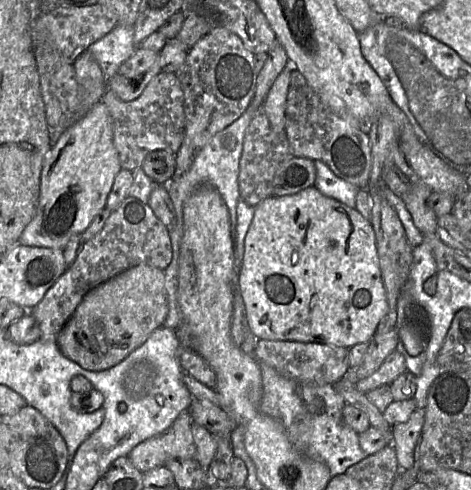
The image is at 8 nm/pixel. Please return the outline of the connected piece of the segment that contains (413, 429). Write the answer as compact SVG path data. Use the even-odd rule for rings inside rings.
M416 409L407 421L391 426L392 446L396 452L400 470L413 467L415 449L419 443L424 422L424 409Z

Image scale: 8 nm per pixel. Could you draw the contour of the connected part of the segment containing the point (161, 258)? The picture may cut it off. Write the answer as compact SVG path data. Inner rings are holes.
M127 196L110 212L103 228L83 243L74 262L47 290L41 301L27 310L39 324L41 336L38 340L56 341L58 333L82 298L94 287L138 264L148 264L164 270L171 260L169 228L155 216L148 203Z

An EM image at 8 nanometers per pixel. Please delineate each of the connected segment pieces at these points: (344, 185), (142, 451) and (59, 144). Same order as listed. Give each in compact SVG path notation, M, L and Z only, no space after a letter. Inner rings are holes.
M314 160L314 164L316 179L313 186L323 195L355 209L356 195L360 189L337 177L322 161Z
M190 408L183 411L164 432L137 444L128 454L132 465L144 473L170 459L193 459L196 448L190 426Z
M103 101L96 103L79 121L68 127L45 158L40 175L40 191L35 214L24 228L18 243L24 246L63 249L69 239L81 234L105 208L114 179L121 170L113 142L113 122Z

